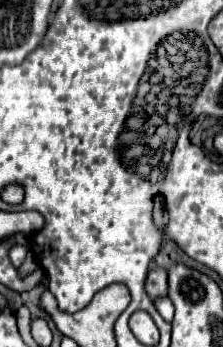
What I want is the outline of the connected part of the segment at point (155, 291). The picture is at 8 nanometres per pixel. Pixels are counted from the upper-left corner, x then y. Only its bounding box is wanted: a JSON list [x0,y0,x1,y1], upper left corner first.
[145,269,167,299]

